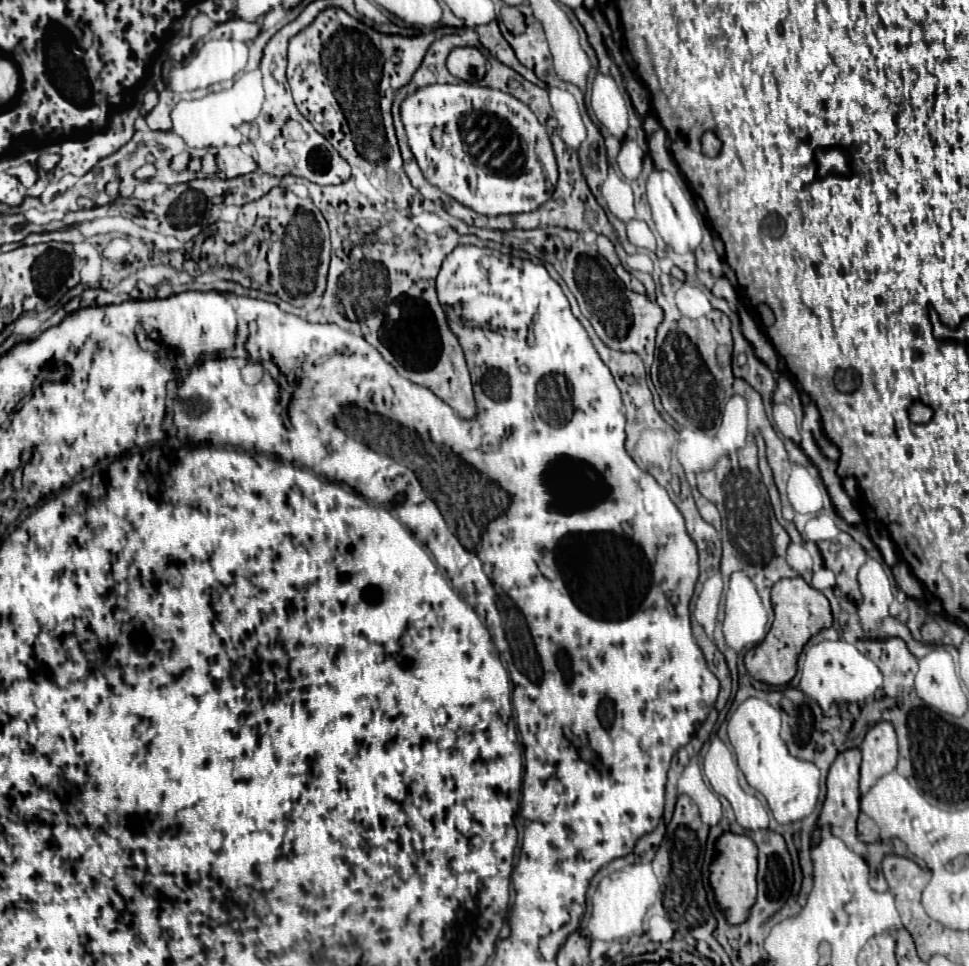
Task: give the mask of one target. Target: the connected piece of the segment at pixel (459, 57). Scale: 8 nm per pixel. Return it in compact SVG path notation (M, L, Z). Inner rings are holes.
M455 47L447 57L447 69L461 81L477 83L485 75L485 57L473 47Z

